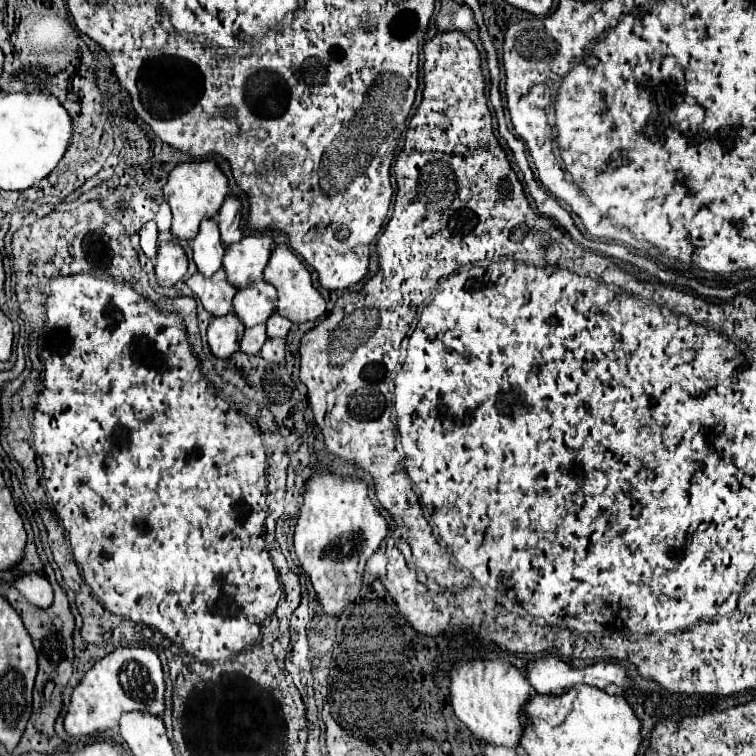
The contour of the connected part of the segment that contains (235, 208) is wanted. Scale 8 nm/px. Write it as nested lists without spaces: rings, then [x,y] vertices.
[[[227,197],[225,203],[221,205],[221,211],[217,215],[219,221],[219,231],[221,231],[221,243],[227,249],[229,245],[237,243],[243,233],[241,233],[241,203],[233,197]]]

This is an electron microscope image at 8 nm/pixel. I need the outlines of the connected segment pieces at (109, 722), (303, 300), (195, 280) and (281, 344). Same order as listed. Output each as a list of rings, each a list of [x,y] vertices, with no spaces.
[[[121,647],[103,657],[75,687],[71,705],[65,717],[65,731],[69,737],[91,735],[119,727],[123,713],[141,711],[161,717],[165,711],[165,677],[155,651],[147,647]]]
[[[277,245],[269,257],[269,263],[263,271],[263,279],[271,283],[277,293],[279,293],[279,305],[277,313],[289,319],[291,323],[305,323],[305,321],[315,321],[325,315],[325,299],[323,295],[313,287],[311,283],[311,273],[307,267],[299,261],[299,257],[287,247],[287,245]]]
[[[223,269],[217,271],[211,279],[205,279],[203,275],[195,273],[187,281],[187,285],[199,297],[199,301],[203,303],[203,309],[209,311],[213,317],[223,317],[231,313],[231,299],[237,291],[227,283]]]
[[[267,339],[265,347],[261,349],[261,357],[267,363],[281,363],[281,361],[285,361],[285,341],[281,341],[281,339]]]

